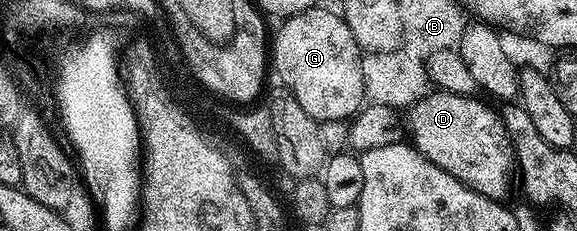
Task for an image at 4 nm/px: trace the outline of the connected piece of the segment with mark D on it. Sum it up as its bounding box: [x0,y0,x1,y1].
[405,90,516,201]

